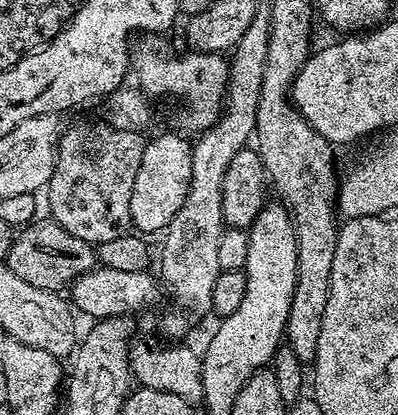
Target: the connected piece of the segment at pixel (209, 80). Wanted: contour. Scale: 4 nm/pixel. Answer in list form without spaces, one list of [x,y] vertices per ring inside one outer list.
[[[144,36],[139,39],[141,42],[137,46],[135,43],[134,53],[130,58],[134,78],[136,74],[135,85],[153,99],[177,98],[184,105],[184,110],[176,114],[176,122],[181,126],[179,129],[189,130],[184,132],[199,136],[220,118],[224,96],[228,92],[229,59],[224,54],[199,52],[187,52],[188,54],[182,55],[181,58],[175,58],[171,48],[160,38],[163,37]]]

